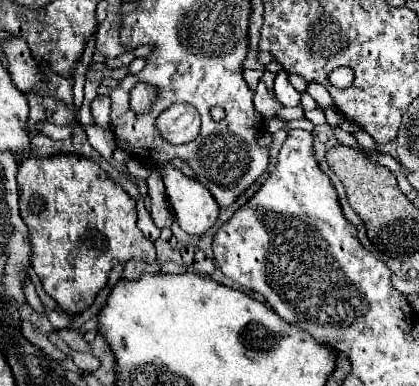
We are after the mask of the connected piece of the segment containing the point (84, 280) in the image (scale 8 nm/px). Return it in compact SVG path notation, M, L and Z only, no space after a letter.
M55 155L55 157L49 157L49 159L39 159L39 157L29 157L25 161L19 163L19 173L17 173L17 183L19 183L19 209L21 209L21 217L25 221L25 225L29 227L29 245L31 245L31 267L33 271L39 275L41 283L43 283L43 289L47 291L47 295L51 295L59 307L73 315L73 313L81 313L85 311L87 307L93 305L97 293L107 285L107 277L111 273L111 269L119 263L125 263L129 259L141 259L145 263L153 263L155 261L155 247L153 243L137 229L137 209L135 209L135 201L121 189L121 185L117 185L115 181L111 181L107 177L107 173L93 161L85 159L85 157L79 157L79 155Z

